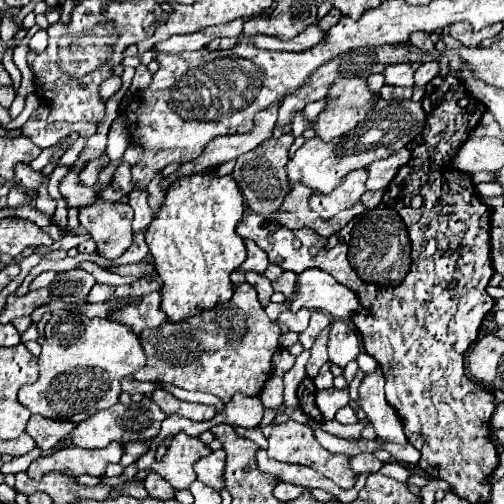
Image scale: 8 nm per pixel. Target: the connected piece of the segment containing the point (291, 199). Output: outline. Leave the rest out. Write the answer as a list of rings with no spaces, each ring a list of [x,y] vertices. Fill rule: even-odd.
[[[296,184],[290,194],[286,196],[284,204],[282,204],[282,216],[278,216],[278,222],[282,226],[288,226],[288,228],[312,228],[316,230],[320,236],[328,238],[332,236],[334,232],[342,230],[354,216],[362,214],[366,208],[362,202],[356,202],[350,212],[340,212],[338,218],[334,218],[334,222],[326,222],[322,220],[316,212],[312,212],[308,208],[308,198],[310,198],[310,188],[302,186],[302,184]]]

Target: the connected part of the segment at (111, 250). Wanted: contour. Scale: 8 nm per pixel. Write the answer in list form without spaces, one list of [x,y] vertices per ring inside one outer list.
[[[100,190],[94,194],[94,204],[78,208],[80,226],[90,232],[92,240],[96,240],[98,252],[104,258],[120,258],[132,244],[132,208],[130,204],[104,200]]]

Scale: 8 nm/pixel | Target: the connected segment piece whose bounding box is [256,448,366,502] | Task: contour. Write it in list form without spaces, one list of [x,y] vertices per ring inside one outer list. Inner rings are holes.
[[[262,448],[256,454],[256,462],[258,462],[258,470],[260,472],[272,474],[280,482],[296,484],[296,486],[302,486],[302,488],[322,488],[322,490],[334,494],[340,502],[352,502],[358,496],[358,492],[364,486],[364,482],[366,482],[366,476],[362,474],[358,478],[358,482],[354,484],[354,488],[342,490],[332,480],[328,480],[326,476],[322,476],[320,472],[316,472],[314,468],[306,468],[306,466],[300,466],[300,464],[282,464],[278,460],[268,458],[266,450],[262,450]]]

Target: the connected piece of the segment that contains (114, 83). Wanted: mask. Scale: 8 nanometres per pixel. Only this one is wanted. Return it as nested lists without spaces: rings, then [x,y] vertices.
[[[110,76],[108,80],[104,80],[102,82],[102,86],[100,86],[100,96],[102,96],[102,100],[108,100],[112,94],[116,94],[118,92],[118,80],[116,80],[116,76]]]

